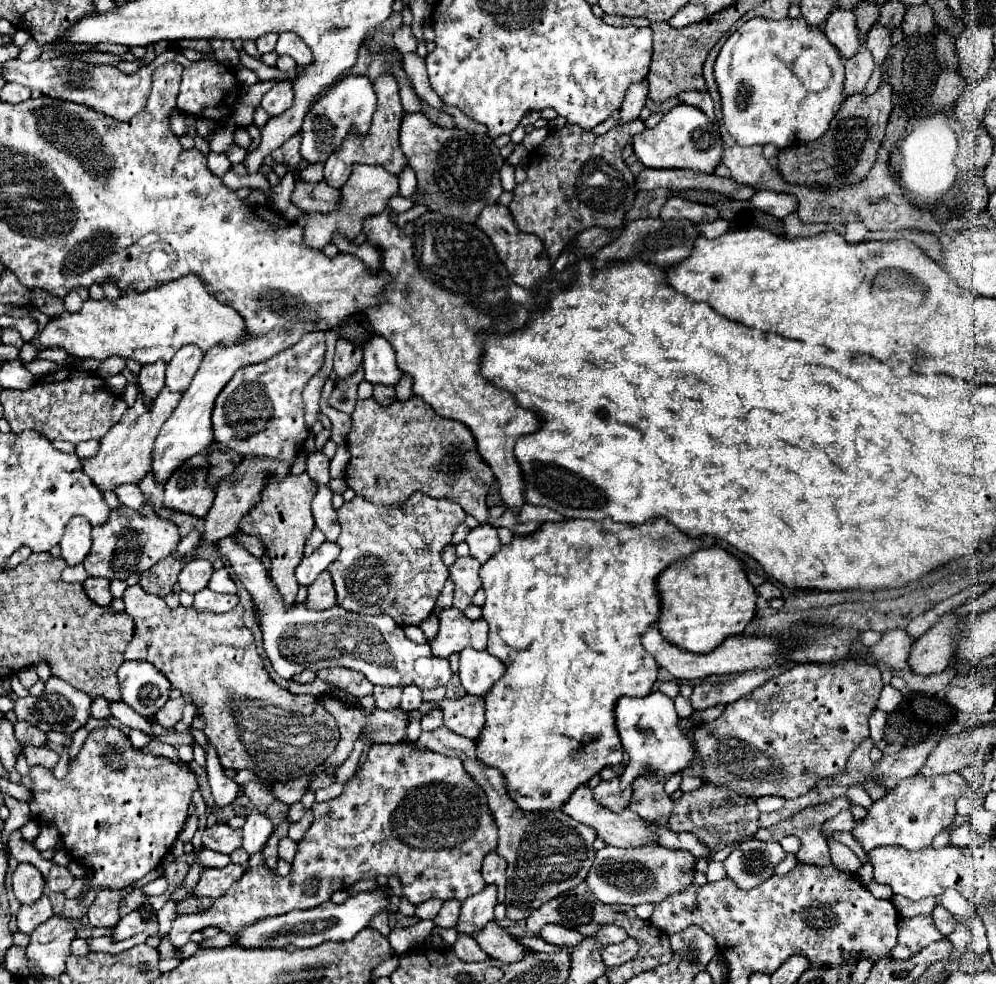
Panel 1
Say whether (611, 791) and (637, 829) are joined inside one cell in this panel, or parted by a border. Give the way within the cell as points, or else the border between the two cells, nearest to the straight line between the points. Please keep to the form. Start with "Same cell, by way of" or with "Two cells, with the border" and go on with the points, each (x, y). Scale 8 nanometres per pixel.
Two cells, with the border (593, 789), (594, 799), (596, 800), (596, 803), (599, 803), (602, 807), (605, 807), (606, 809), (609, 809), (613, 812), (620, 812), (629, 808)

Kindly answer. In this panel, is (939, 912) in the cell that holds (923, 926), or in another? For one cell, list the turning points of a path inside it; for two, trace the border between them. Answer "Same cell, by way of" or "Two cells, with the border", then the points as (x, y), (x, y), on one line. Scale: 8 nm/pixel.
Two cells, with the border (932, 916), (932, 919), (934, 920), (934, 923), (936, 924), (938, 931), (941, 931), (944, 935), (947, 936)

